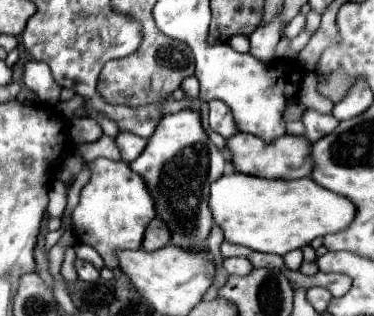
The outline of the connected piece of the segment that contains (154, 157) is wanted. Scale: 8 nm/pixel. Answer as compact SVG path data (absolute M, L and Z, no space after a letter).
M181 110L175 114L167 114L159 122L153 136L147 140L141 156L129 162L129 166L147 184L147 190L155 202L157 216L161 216L165 226L169 226L171 244L185 250L207 252L207 238L213 228L213 218L207 202L209 186L219 176L223 176L225 156L207 138L199 120L199 112Z

